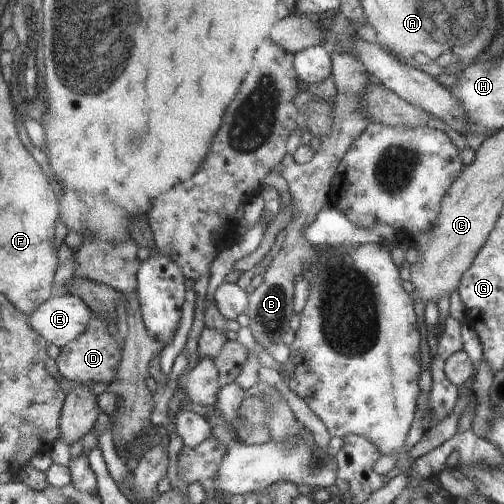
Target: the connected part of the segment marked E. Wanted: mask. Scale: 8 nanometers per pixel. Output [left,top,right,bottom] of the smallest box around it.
[28,293,93,347]

